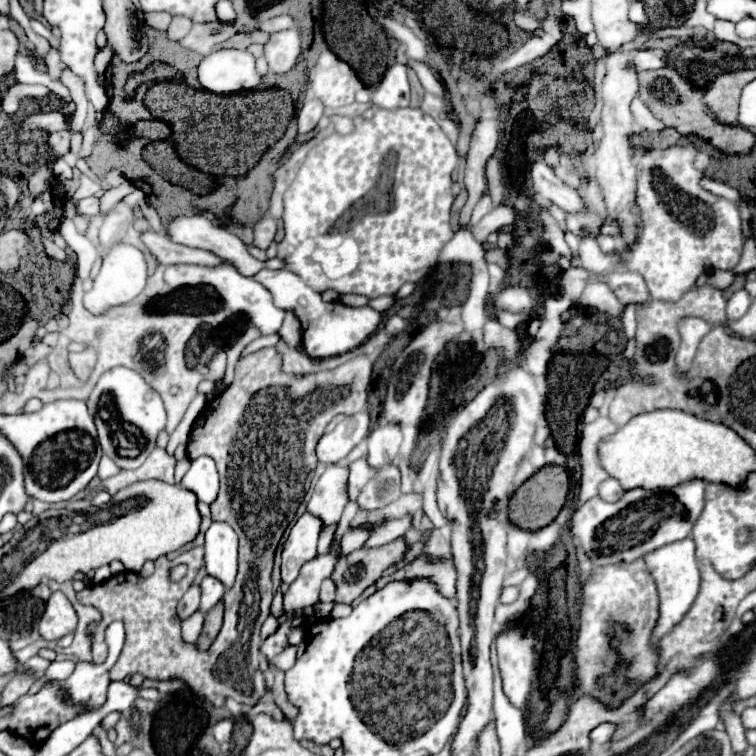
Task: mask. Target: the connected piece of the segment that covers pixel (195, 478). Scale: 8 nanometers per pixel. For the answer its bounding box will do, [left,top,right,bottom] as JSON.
[180,456,220,504]

